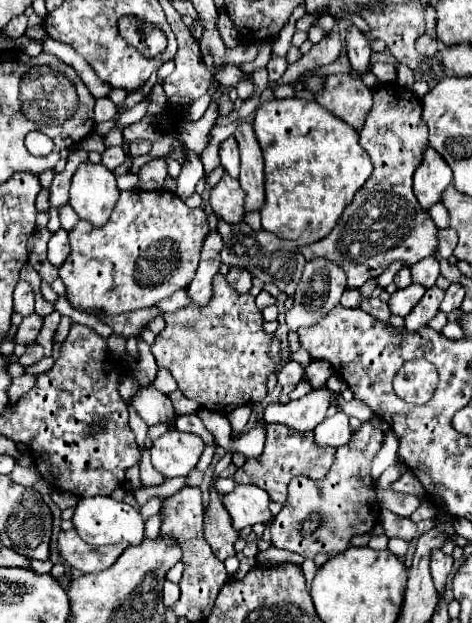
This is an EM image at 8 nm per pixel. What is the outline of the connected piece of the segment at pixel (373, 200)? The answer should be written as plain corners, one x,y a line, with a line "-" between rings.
379,84
373,90
373,108
359,136
361,146
373,162
371,178
357,190
331,234
299,250
305,260
323,256
339,264
347,274
347,288
361,288
395,260
413,266
427,256
435,256
439,242
439,228
419,206
411,188
413,172
427,146
427,124
421,116
421,100
399,84

